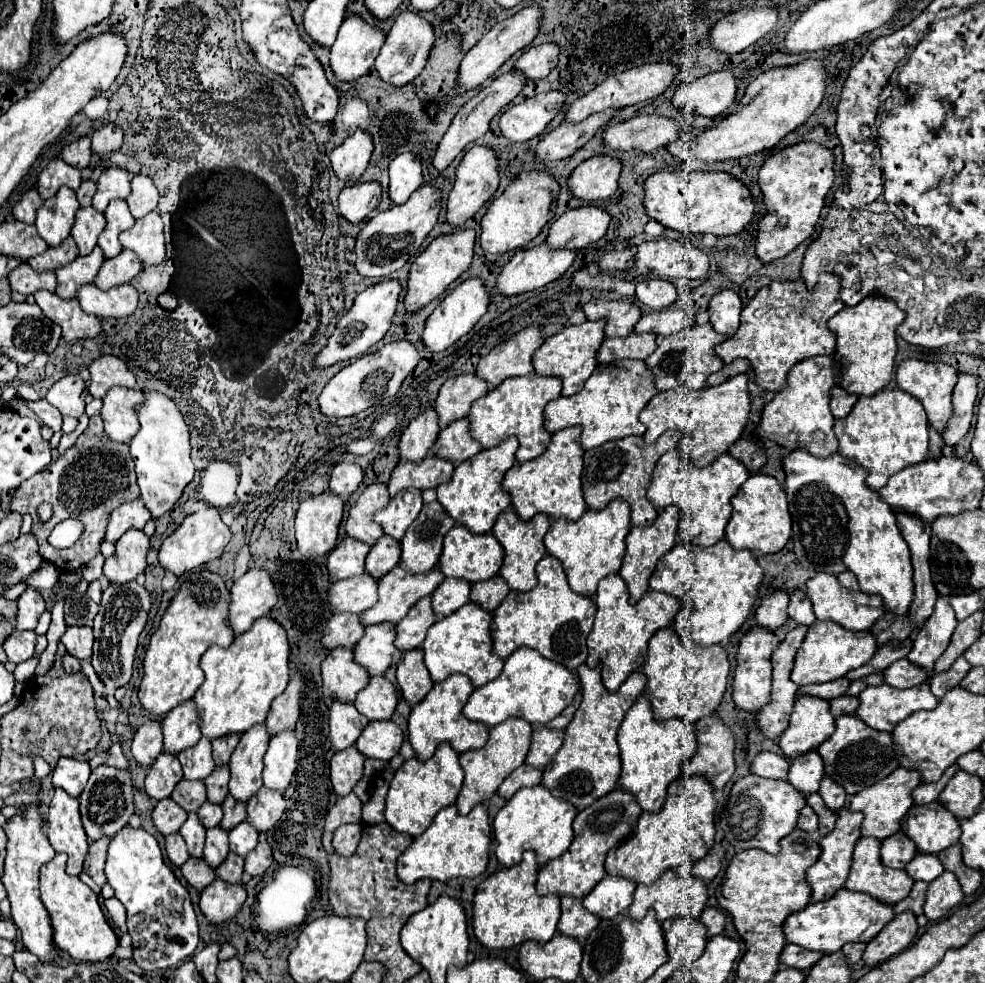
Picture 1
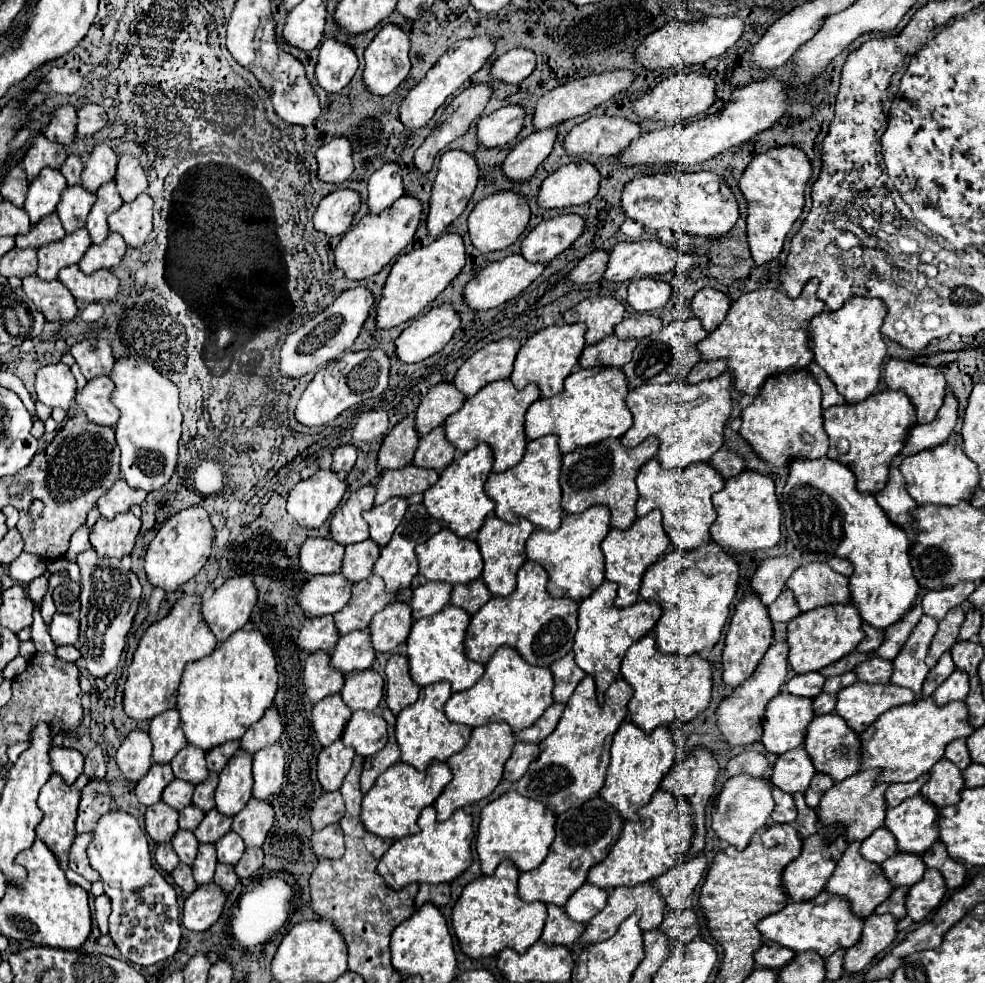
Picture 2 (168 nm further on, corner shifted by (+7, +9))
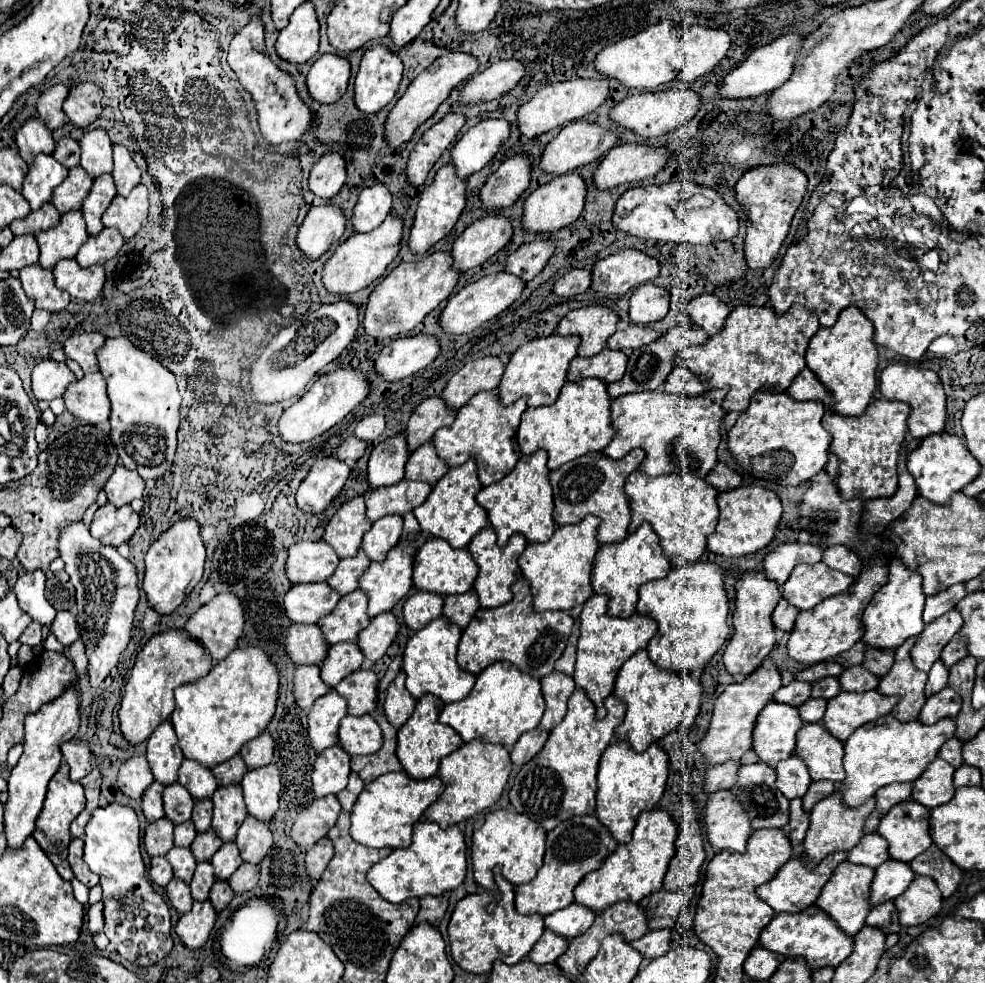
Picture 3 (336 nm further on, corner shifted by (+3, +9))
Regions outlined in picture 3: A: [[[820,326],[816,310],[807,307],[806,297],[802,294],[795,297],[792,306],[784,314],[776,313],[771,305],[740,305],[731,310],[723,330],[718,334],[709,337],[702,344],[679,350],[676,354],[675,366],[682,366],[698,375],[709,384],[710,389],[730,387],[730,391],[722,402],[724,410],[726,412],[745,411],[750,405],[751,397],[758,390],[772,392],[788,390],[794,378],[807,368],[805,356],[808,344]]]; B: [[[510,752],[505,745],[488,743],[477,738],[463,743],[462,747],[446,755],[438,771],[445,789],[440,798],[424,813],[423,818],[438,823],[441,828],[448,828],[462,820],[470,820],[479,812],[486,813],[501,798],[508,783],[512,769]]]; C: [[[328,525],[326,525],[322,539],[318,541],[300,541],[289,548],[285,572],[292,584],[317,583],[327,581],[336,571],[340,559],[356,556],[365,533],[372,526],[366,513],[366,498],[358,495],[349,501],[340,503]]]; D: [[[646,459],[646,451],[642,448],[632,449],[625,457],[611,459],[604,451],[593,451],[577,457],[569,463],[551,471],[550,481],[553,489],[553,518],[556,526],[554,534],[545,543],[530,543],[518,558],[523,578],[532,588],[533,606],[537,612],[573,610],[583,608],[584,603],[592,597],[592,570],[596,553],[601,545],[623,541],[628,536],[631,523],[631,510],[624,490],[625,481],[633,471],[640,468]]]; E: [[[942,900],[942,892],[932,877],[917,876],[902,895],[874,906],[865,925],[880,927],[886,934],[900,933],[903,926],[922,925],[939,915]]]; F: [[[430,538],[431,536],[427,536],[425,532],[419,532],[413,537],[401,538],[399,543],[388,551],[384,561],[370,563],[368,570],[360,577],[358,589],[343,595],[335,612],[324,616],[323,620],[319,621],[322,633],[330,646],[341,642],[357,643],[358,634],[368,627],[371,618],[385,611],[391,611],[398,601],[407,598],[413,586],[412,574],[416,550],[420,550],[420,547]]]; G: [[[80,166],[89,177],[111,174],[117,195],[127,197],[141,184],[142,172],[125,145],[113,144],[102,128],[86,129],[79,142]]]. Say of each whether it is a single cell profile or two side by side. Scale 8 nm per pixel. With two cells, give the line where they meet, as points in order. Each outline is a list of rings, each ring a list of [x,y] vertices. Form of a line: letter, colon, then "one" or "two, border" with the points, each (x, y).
A: one
B: one
C: two, border (322, 539), (331, 548), (340, 558)
D: two, border (557, 526), (577, 522), (588, 513), (595, 514), (600, 520), (596, 539), (601, 544)
E: two, border (893, 900), (898, 911), (899, 922), (902, 926)
F: two, border (358, 588), (361, 588), (367, 595), (366, 610), (370, 618)
G: two, border (113, 144), (112, 159), (111, 174)

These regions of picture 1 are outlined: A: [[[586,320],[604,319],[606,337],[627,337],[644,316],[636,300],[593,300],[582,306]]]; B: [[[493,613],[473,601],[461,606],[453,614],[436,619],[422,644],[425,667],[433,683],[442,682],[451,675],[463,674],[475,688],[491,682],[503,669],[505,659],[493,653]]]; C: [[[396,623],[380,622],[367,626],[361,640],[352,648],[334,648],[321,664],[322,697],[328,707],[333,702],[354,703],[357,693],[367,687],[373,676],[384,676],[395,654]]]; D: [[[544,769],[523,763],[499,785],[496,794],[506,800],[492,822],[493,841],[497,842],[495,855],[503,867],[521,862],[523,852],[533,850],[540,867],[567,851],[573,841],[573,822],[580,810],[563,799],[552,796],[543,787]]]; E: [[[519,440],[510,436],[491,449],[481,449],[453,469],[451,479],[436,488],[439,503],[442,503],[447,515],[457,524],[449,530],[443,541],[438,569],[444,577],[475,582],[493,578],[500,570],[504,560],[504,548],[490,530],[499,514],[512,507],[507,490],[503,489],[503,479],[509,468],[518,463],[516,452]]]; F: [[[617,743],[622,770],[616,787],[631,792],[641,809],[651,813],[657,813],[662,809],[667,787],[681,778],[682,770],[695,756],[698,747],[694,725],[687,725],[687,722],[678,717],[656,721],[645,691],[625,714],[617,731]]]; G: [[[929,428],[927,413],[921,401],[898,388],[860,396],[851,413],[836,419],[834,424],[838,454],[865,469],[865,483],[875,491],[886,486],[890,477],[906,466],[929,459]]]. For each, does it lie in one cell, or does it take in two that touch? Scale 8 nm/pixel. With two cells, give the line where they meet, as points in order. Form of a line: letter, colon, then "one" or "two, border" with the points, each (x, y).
A: one
B: one
C: two, border (354, 649), (354, 659), (372, 676)
D: two, border (541, 783), (523, 786), (508, 801)
E: two, border (457, 524), (465, 525), (474, 533), (489, 531)
F: one
G: one

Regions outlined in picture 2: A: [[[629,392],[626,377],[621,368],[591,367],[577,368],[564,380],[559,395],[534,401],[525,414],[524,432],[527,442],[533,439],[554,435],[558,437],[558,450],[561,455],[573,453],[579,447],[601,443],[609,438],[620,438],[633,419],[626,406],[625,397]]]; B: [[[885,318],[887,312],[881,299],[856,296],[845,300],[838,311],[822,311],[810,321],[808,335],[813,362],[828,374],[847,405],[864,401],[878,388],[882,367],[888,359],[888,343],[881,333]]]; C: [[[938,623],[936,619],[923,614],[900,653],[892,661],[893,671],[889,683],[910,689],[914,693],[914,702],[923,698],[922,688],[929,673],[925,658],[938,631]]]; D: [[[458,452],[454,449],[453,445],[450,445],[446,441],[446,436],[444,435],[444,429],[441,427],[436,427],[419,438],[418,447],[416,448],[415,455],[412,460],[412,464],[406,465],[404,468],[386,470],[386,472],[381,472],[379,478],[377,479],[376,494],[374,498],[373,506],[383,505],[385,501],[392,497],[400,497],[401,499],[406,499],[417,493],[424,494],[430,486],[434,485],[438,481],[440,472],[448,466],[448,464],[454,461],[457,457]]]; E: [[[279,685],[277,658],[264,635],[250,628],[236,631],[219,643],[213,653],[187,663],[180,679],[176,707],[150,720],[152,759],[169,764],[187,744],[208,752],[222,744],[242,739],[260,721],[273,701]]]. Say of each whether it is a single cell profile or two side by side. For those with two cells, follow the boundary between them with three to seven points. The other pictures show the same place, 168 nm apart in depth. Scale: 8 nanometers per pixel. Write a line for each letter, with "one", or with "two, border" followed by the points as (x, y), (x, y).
A: one
B: one
C: one
D: two, border (412, 464), (424, 468), (433, 468), (438, 474)
E: two, border (175, 707), (179, 715), (179, 726), (187, 743)

